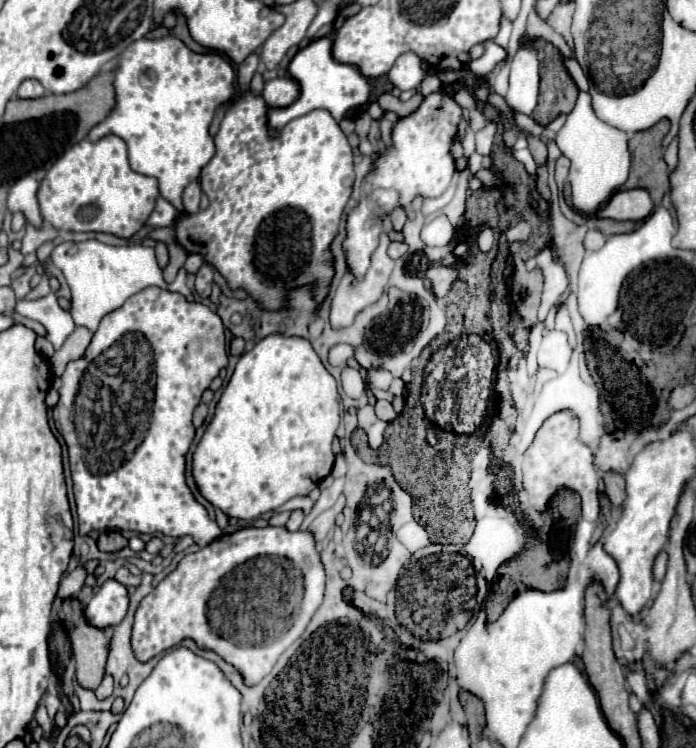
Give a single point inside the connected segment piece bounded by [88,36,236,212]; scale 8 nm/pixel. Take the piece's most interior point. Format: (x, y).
(166, 95)

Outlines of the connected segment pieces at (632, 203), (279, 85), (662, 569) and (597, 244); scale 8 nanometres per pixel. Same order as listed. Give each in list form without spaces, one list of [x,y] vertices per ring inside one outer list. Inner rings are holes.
[[[634,188],[616,192],[610,202],[596,212],[596,216],[612,220],[642,220],[652,212],[652,208],[654,204],[650,200],[650,194],[642,188]]]
[[[280,76],[274,78],[270,82],[264,84],[264,100],[270,108],[280,108],[280,106],[290,106],[298,94],[300,94],[300,86],[296,84],[294,78],[290,76]]]
[[[662,550],[658,556],[656,556],[656,562],[654,562],[654,580],[662,580],[664,574],[666,574],[666,552]]]
[[[588,230],[588,234],[584,236],[584,248],[586,250],[598,250],[598,248],[602,248],[604,246],[604,242],[606,242],[606,236],[600,232],[600,230]]]

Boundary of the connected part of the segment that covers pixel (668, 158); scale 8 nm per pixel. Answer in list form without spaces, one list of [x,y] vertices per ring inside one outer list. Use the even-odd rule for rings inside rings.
[[[678,137],[674,138],[673,141],[664,151],[664,160],[668,165],[669,170],[673,170],[678,163]]]

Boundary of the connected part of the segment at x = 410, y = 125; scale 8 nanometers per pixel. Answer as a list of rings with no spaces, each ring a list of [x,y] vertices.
[[[444,86],[442,92],[430,94],[424,98],[420,108],[412,112],[408,118],[402,118],[400,124],[394,126],[392,140],[394,146],[382,152],[374,164],[374,172],[362,184],[362,200],[348,216],[348,236],[344,242],[344,250],[348,254],[348,266],[352,272],[362,278],[370,266],[370,256],[378,246],[378,234],[382,230],[382,216],[390,214],[394,206],[410,206],[412,198],[424,196],[434,198],[440,196],[456,168],[454,158],[450,156],[452,140],[458,132],[458,122],[462,118],[462,108],[450,96],[450,90]]]

